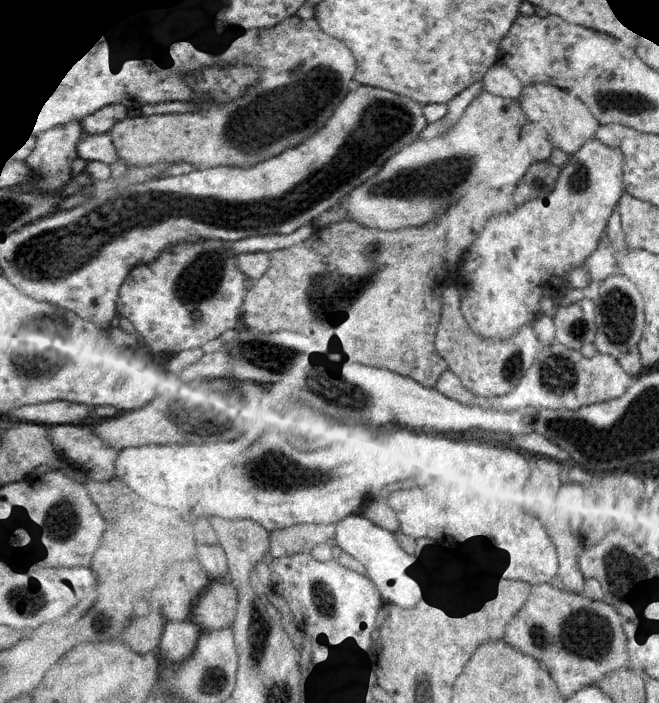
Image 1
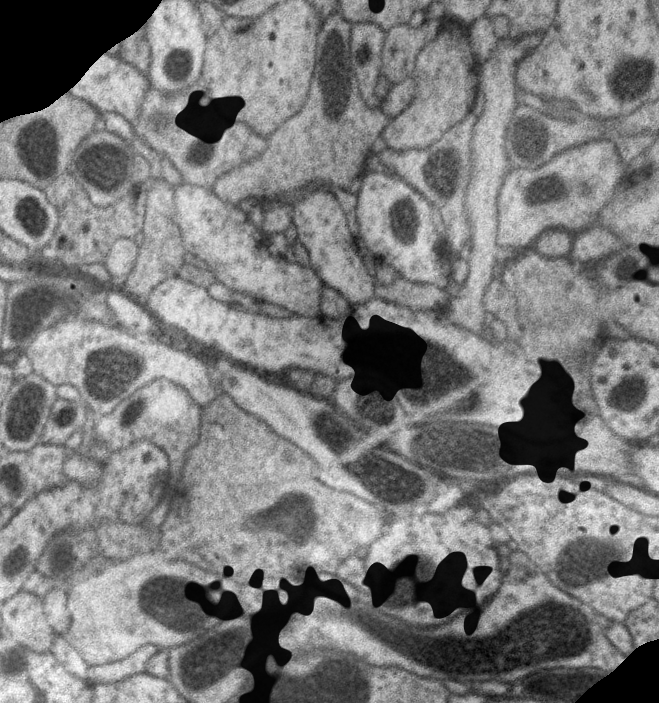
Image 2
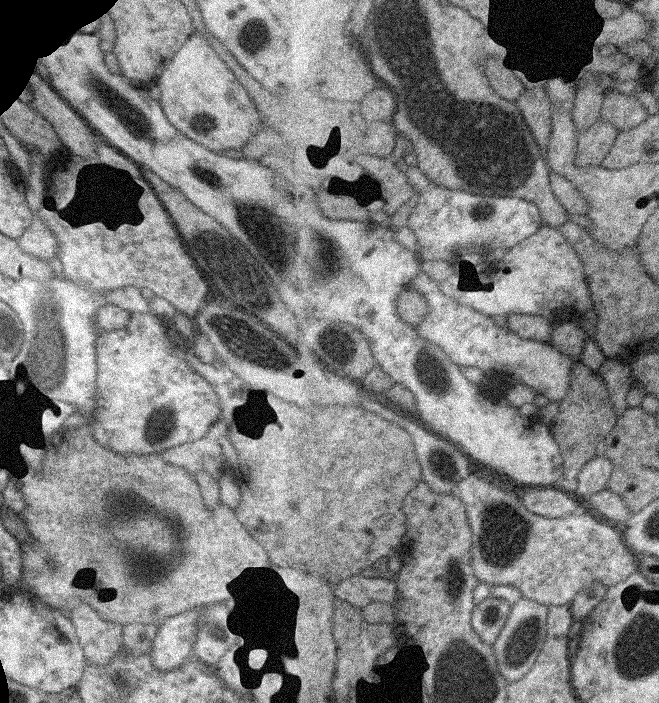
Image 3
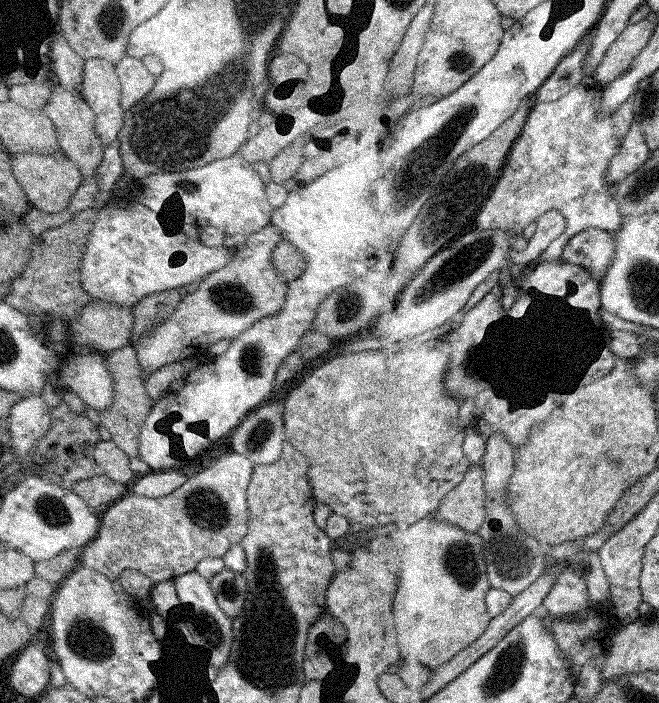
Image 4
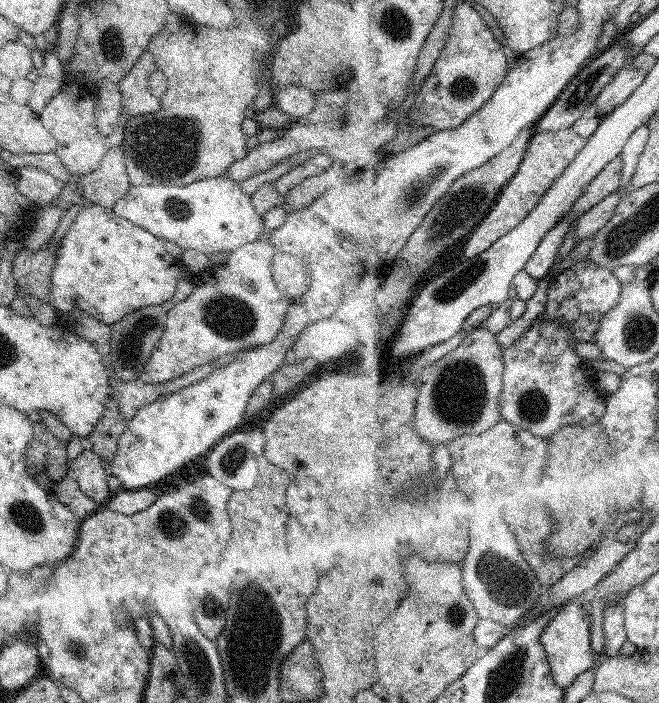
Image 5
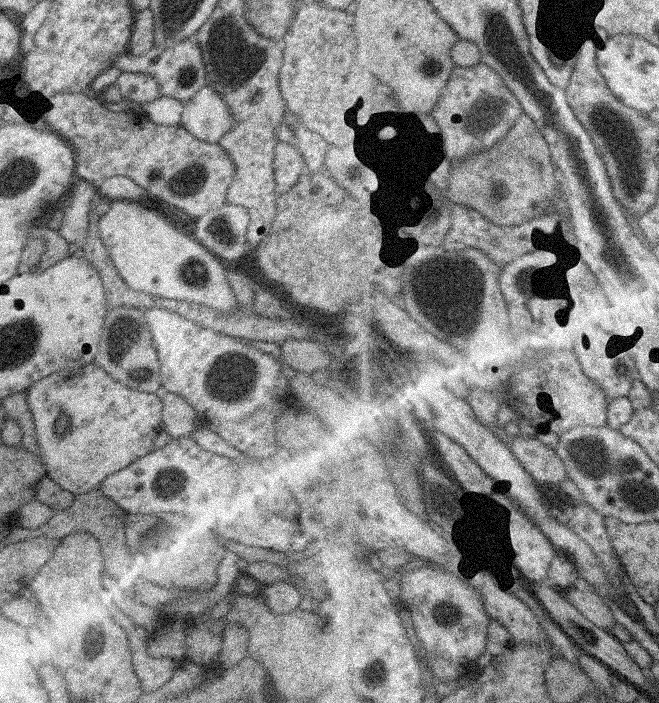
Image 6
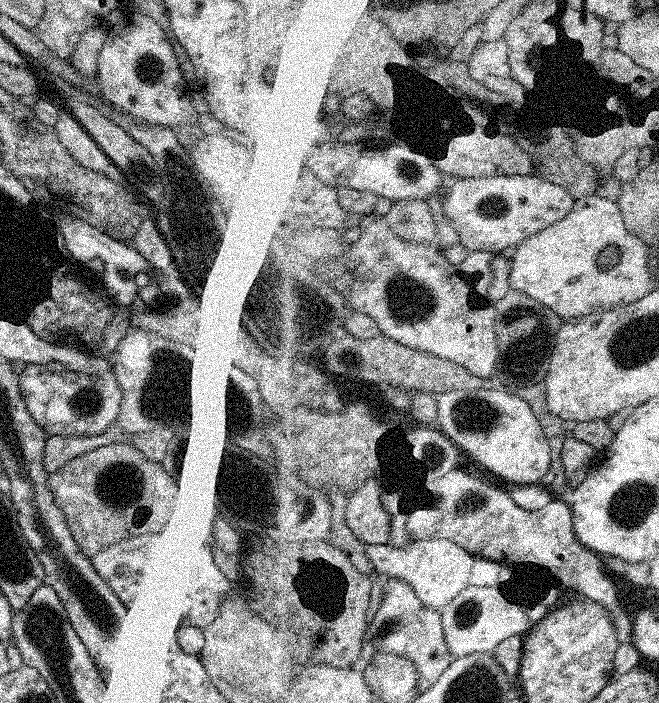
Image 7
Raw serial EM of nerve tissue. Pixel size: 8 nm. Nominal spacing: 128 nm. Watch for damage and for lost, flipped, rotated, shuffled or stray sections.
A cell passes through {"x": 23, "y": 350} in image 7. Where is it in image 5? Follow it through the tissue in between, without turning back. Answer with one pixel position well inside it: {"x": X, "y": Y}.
{"x": 633, "y": 334}

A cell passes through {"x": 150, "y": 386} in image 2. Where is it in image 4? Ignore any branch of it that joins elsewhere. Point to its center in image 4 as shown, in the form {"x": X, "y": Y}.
{"x": 289, "y": 561}

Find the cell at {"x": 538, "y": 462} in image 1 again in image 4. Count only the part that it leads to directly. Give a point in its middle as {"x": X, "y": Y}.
{"x": 125, "y": 419}

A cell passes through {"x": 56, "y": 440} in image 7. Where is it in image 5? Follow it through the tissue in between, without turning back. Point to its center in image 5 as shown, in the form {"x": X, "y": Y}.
{"x": 507, "y": 455}

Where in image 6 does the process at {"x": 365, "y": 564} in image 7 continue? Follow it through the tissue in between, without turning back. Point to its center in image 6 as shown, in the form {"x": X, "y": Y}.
{"x": 313, "y": 145}

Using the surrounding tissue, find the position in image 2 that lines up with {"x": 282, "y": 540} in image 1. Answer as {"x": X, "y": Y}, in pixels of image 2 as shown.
{"x": 426, "y": 303}

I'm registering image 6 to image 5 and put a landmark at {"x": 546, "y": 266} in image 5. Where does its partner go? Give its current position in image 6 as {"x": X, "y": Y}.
{"x": 525, "y": 435}

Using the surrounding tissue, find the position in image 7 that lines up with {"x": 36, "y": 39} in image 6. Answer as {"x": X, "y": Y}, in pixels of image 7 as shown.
{"x": 623, "y": 646}

